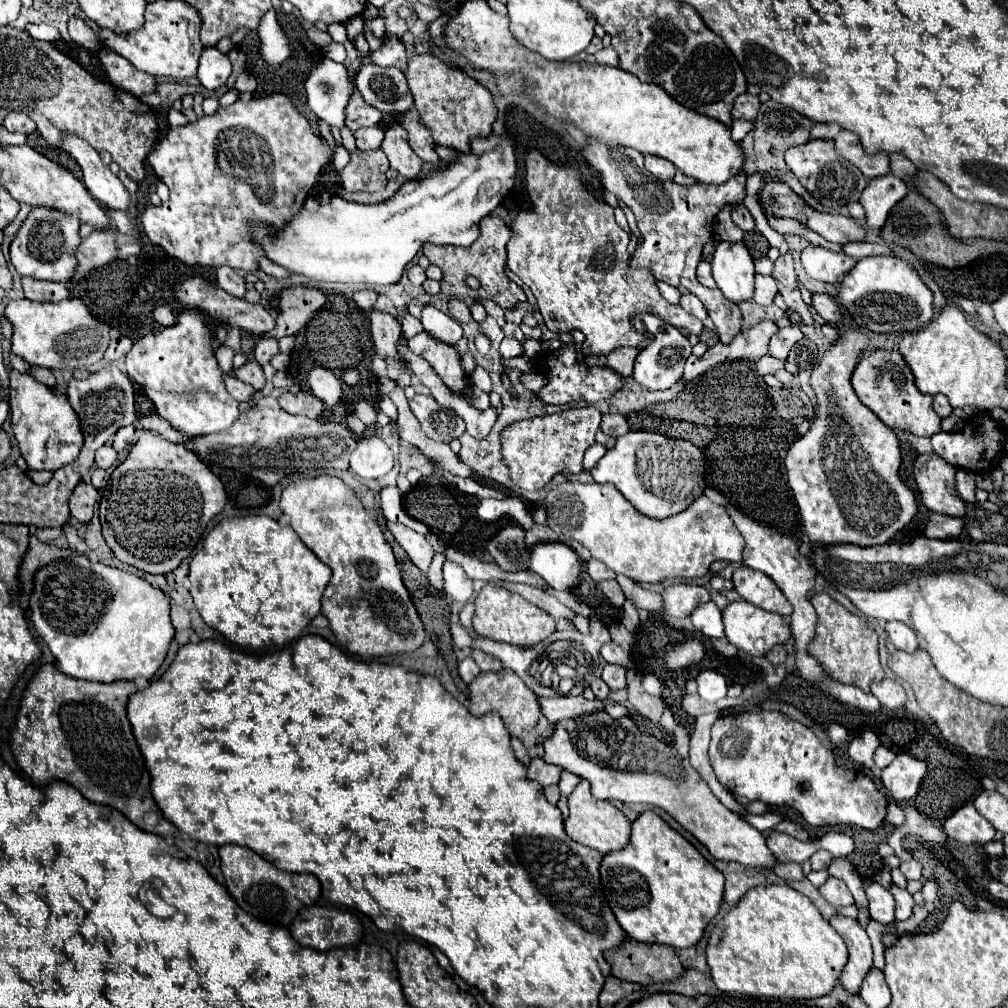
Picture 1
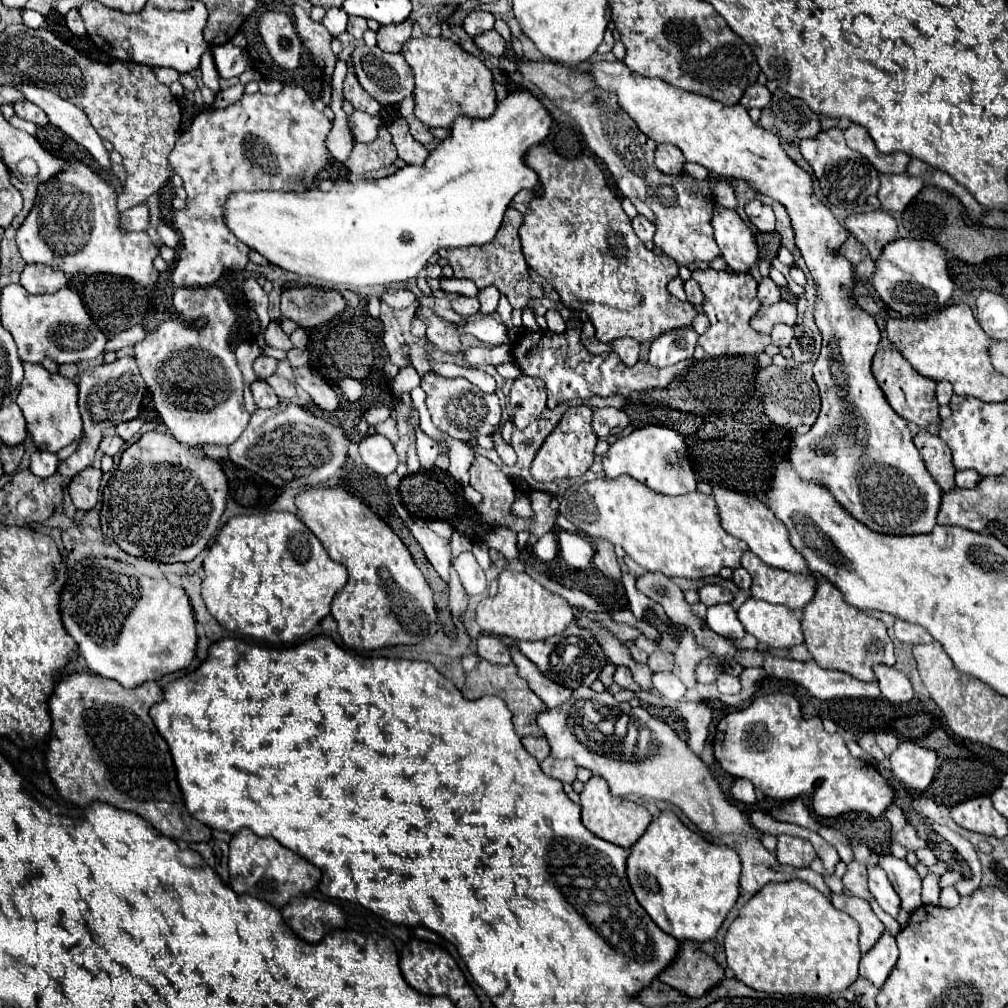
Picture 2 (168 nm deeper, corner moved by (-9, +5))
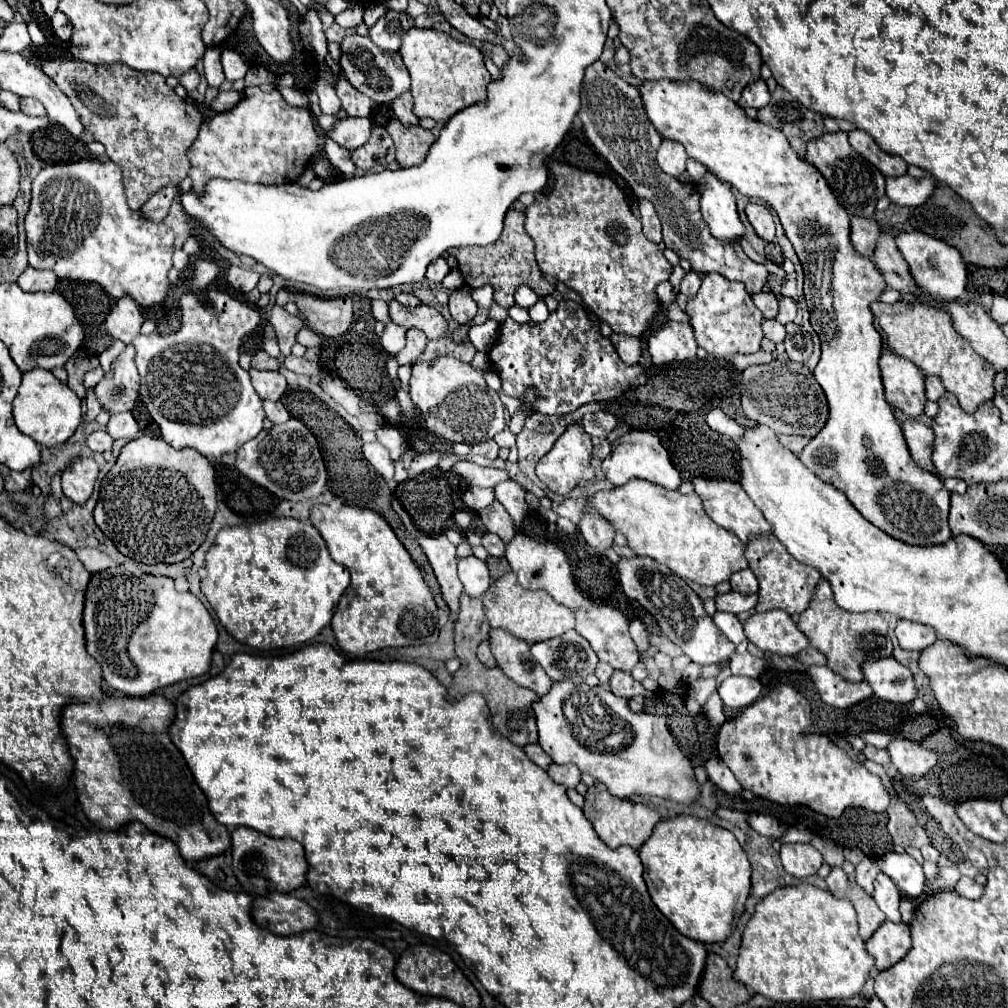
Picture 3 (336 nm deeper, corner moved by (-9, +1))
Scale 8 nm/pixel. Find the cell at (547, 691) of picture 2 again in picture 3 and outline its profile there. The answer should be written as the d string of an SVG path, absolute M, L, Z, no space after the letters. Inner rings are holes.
M491 629L489 643L497 665L507 673L507 677L511 677L517 685L531 689L539 697L549 693L553 683L543 671L543 667L539 667L539 663L531 659L529 643L515 639L503 629Z

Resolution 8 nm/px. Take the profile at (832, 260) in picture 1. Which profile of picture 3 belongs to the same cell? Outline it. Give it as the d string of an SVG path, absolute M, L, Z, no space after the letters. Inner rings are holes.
M851 217L851 245L863 257L873 257L875 241L879 237L879 225L865 217Z

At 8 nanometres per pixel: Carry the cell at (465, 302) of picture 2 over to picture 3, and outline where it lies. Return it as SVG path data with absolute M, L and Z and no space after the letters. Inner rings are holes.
M453 291L449 297L451 317L459 323L471 323L477 313L477 303L473 301L469 291Z

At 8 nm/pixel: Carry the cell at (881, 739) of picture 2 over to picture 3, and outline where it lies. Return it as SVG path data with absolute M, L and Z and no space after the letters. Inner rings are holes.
M863 733L863 741L875 745L875 747L879 747L879 749L885 749L885 747L891 743L891 739L893 739L893 737L891 737L889 733Z

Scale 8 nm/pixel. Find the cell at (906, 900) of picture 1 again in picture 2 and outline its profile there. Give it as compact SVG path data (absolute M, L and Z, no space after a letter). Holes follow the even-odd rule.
M881 855L879 865L885 869L893 889L901 897L901 907L909 913L913 913L917 907L921 907L921 877L919 873L905 861L897 859L893 855Z

